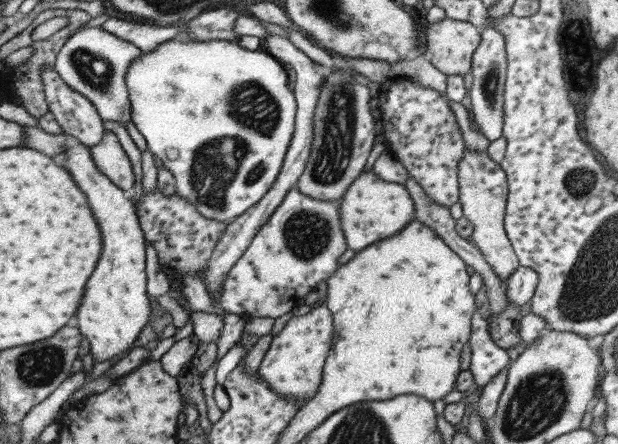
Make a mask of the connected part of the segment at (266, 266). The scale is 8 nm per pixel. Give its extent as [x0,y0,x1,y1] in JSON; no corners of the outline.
[218,187,347,317]

